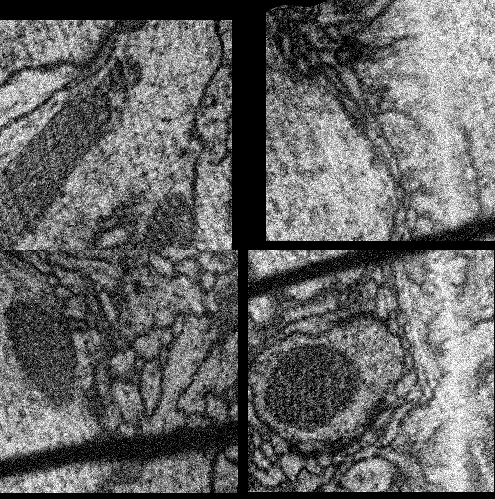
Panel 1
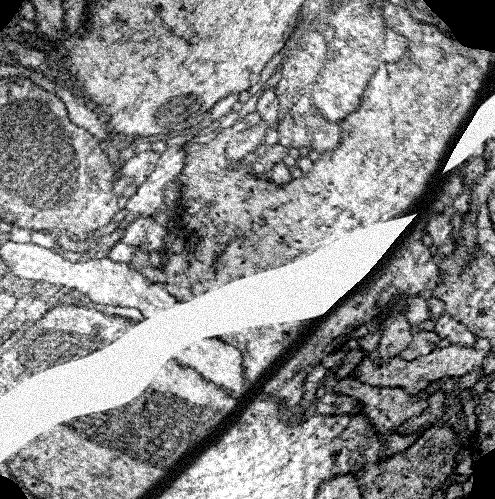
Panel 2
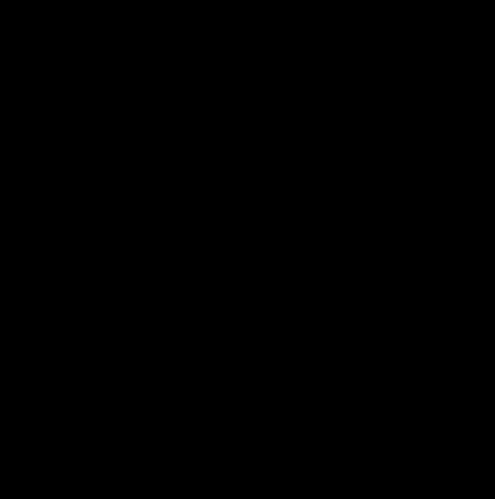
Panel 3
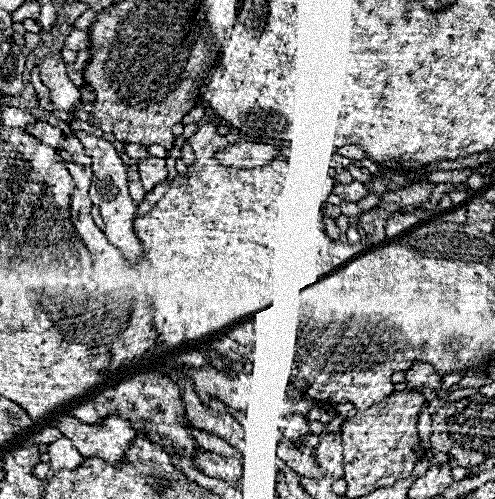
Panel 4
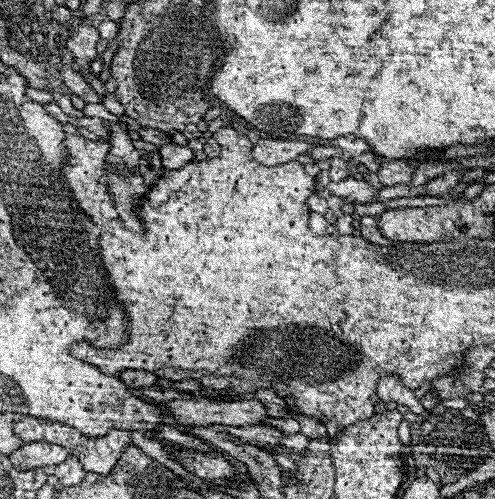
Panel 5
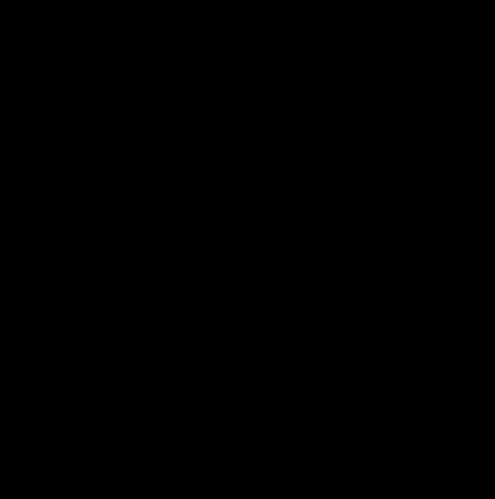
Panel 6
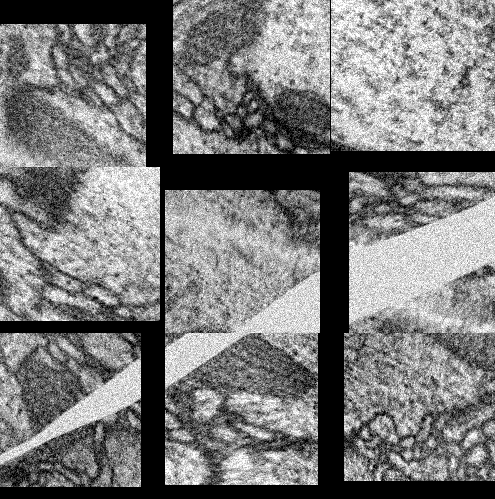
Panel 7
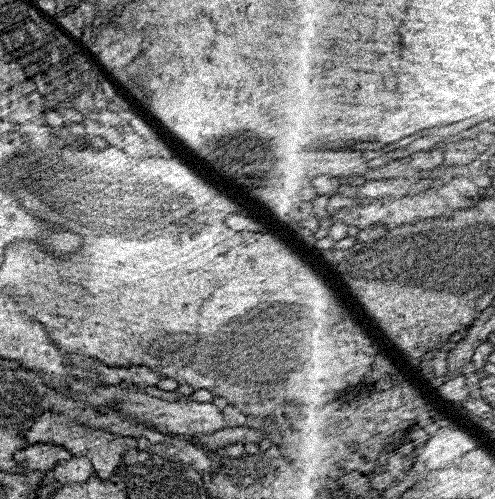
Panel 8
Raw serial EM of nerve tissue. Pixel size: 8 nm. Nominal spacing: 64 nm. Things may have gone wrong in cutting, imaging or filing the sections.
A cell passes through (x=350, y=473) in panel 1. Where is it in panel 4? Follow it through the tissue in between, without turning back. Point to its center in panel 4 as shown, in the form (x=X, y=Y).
(x=43, y=92)

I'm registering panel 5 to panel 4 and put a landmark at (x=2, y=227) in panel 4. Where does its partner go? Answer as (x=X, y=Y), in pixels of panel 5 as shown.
(x=10, y=196)

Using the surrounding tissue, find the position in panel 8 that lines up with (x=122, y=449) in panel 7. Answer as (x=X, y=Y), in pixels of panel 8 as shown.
(x=239, y=487)

